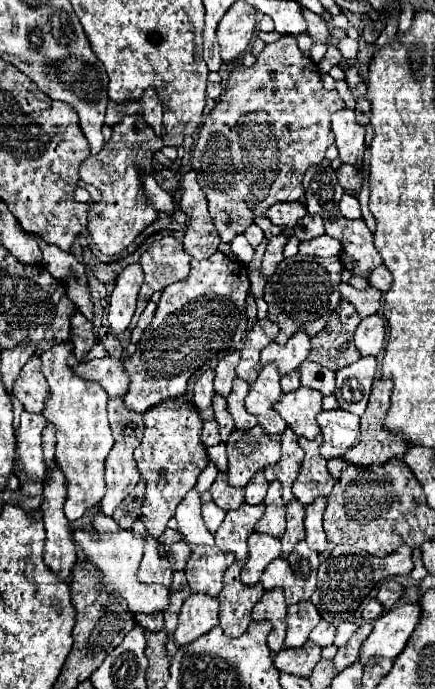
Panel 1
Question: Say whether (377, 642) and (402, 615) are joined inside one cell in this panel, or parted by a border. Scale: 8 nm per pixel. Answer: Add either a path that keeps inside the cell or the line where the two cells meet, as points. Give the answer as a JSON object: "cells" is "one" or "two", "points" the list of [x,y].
{"cells":"one","points":[[391,629]]}

